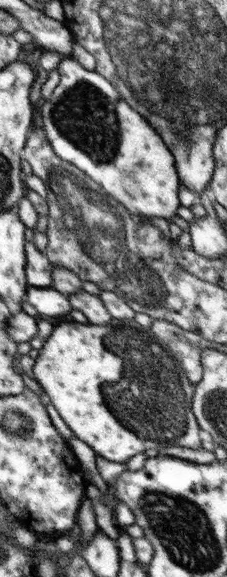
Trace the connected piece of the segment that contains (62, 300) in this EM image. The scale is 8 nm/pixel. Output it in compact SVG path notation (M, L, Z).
M29 285L25 294L25 300L36 308L41 317L59 317L70 313L71 306L69 297L52 288L38 288Z

